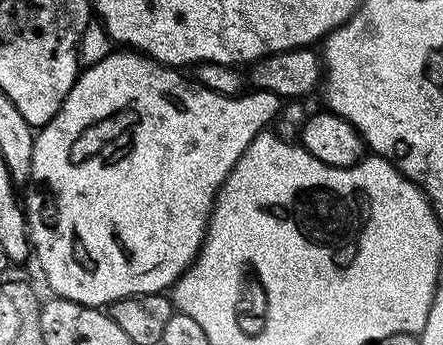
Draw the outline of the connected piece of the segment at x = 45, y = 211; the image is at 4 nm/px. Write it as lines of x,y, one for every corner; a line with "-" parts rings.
127,48
113,49
104,59
93,66
83,67
77,73
76,82
70,88
62,108
58,108
58,112
45,126
39,127
34,140
30,178
33,183
36,181
40,185
40,190
30,191
28,199
25,197
22,205
24,213
28,215
28,242
36,253
36,262
55,297
104,308
119,298
135,294
158,294
175,286
200,251
204,231
208,228
208,218
212,215
212,205
216,203
216,193
222,188
226,176
232,171
234,164
238,164
242,152
246,152
248,145
267,127
264,125
282,106
282,100
277,94
265,90
252,90
239,96
219,94
195,81
187,82
180,74
183,73
179,69
164,66
139,52

